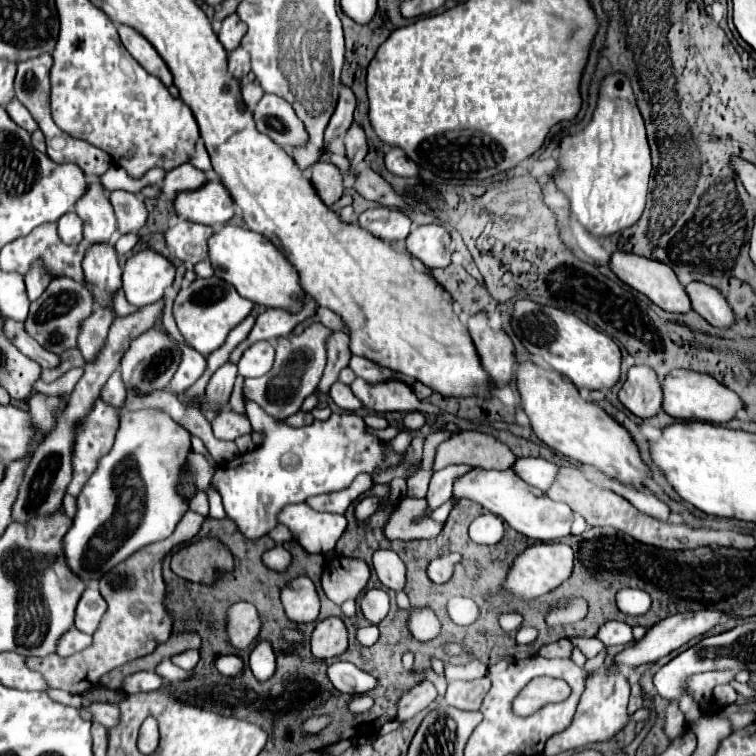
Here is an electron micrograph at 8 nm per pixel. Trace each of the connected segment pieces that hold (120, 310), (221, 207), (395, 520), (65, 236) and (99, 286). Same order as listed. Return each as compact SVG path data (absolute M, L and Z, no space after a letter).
M117 290L117 300L113 300L113 304L115 304L115 310L119 316L125 316L127 312L135 312L135 306L125 300L123 290Z
M209 180L195 192L181 192L173 202L175 214L207 226L227 224L233 216L233 200L219 180Z
M406 497L397 508L391 512L383 534L387 540L414 540L433 539L442 531L445 523L435 522L432 518L426 517L425 498L415 499Z
M67 212L59 220L59 238L65 244L79 244L83 240L83 224L75 212Z
M91 244L85 252L83 272L93 284L93 296L99 306L111 306L109 294L121 288L121 266L113 244Z

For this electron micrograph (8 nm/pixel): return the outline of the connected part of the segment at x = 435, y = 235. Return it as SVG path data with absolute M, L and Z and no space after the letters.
M439 224L413 228L407 236L407 250L427 268L445 268L451 262L449 234Z

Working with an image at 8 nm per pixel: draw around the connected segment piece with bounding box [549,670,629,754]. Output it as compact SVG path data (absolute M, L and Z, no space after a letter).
M603 670L593 672L587 676L585 692L579 700L573 724L563 732L555 734L549 740L549 752L563 752L563 750L577 750L593 742L603 742L611 736L615 736L629 720L627 714L627 700L629 700L629 682L619 670Z

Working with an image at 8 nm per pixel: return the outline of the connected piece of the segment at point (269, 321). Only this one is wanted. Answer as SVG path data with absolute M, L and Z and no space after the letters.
M307 300L305 308L303 308L299 314L289 314L289 312L275 310L275 308L265 310L263 314L257 316L255 326L253 326L253 330L249 332L247 340L243 340L241 344L237 344L237 348L231 352L229 362L237 364L239 358L243 356L243 352L245 352L251 344L255 344L255 342L259 342L259 340L275 340L277 336L289 336L289 334L293 332L293 328L295 328L299 322L303 322L305 318L313 316L315 310L317 310L317 306L315 306L313 300Z

